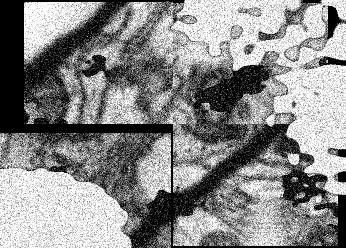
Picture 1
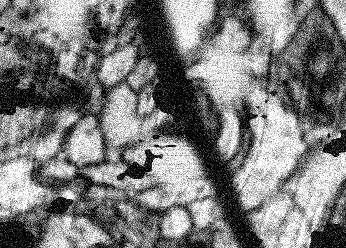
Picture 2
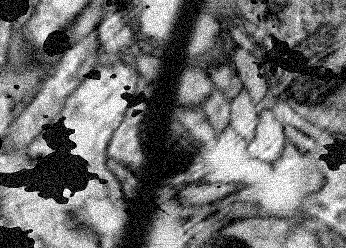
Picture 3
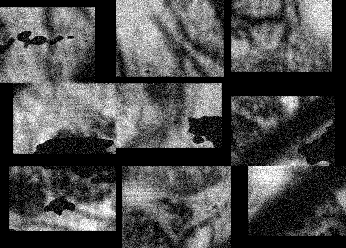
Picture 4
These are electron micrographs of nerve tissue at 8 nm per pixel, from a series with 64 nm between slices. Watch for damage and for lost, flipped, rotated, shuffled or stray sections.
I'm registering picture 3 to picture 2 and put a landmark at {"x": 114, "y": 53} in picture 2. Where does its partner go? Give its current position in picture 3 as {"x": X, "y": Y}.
{"x": 248, "y": 51}

